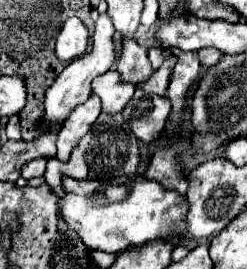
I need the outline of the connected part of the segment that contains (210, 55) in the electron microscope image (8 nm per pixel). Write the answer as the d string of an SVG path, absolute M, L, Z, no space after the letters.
M208 47L208 49L200 49L200 51L198 51L198 57L200 57L200 65L204 65L204 67L214 67L214 65L220 63L222 53L216 51L216 49L212 49L212 47Z

